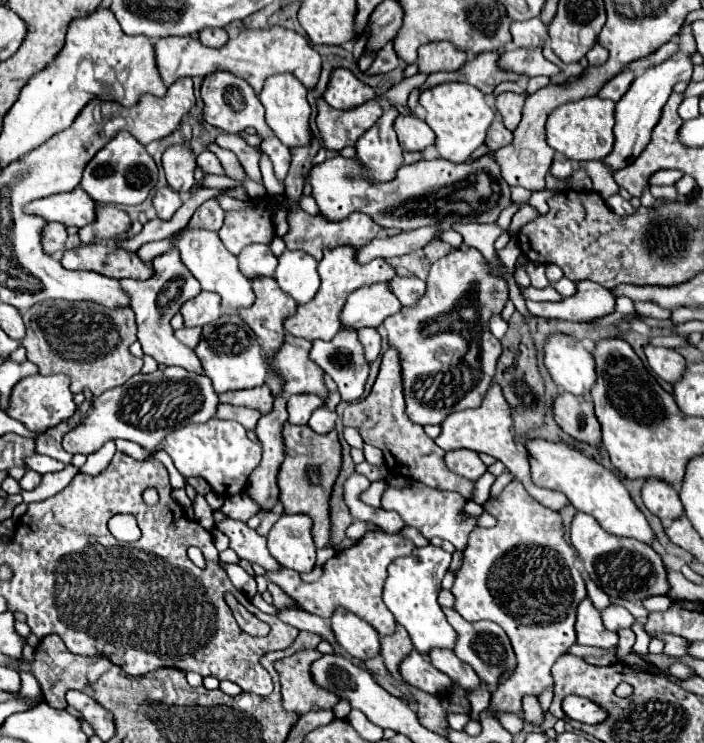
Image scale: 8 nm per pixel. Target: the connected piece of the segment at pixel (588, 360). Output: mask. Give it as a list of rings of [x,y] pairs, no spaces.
[[[564,333],[548,335],[544,343],[544,365],[560,389],[588,397],[594,385],[594,357],[576,337]]]

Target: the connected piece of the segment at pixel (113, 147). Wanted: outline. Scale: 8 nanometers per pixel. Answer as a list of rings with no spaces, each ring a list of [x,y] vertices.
[[[120,131],[104,149],[100,149],[94,159],[86,165],[80,187],[96,203],[114,203],[114,205],[140,205],[150,191],[156,187],[158,167],[154,159],[146,153],[130,133]]]

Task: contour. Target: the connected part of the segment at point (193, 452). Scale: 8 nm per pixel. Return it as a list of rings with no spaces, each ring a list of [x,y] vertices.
[[[212,417],[206,423],[190,423],[172,431],[166,439],[166,453],[172,457],[176,469],[188,477],[202,477],[218,495],[230,497],[244,491],[250,473],[262,459],[262,447],[248,439],[246,429],[238,421],[222,421]]]

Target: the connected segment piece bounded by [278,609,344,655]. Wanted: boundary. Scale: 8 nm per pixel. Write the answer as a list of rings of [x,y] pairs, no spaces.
[[[282,609],[282,611],[278,613],[278,617],[280,617],[284,623],[290,623],[292,627],[296,627],[296,629],[300,629],[300,631],[310,631],[310,633],[320,635],[322,639],[326,639],[326,641],[334,647],[334,653],[344,655],[344,649],[336,643],[334,633],[332,633],[332,629],[324,623],[324,619],[320,619],[320,617],[316,617],[316,615],[310,615],[310,613],[306,613],[306,611],[302,611],[302,609]]]

